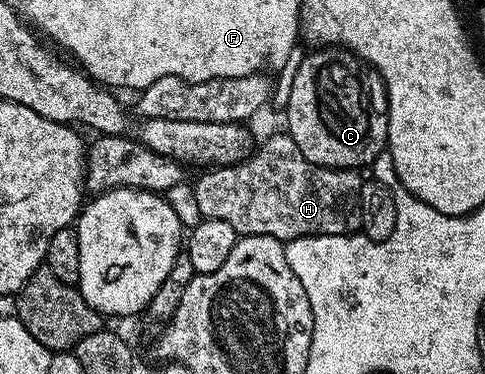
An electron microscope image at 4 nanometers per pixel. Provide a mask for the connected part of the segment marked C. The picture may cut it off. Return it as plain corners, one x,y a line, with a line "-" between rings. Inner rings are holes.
317,48
304,59
303,57
297,63
297,71
295,72
295,80
291,80
291,96
289,102
284,108
283,117
289,121
287,132
295,140
295,144
299,148
299,152
303,152
303,156
307,156
307,160
311,160
320,166
332,166
334,170
357,170
365,166
372,167
373,162
383,153
389,141
389,97
385,94
385,83
381,80
381,75
362,62
356,54
344,48

